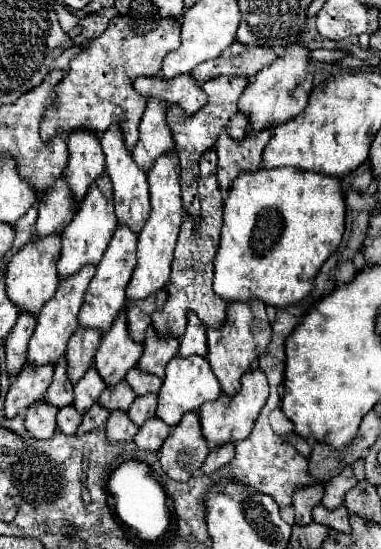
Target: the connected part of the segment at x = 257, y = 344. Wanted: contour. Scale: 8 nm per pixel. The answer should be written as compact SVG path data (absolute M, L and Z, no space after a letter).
M230 301L226 309L226 321L222 323L222 327L218 329L206 327L206 335L208 335L206 359L210 361L214 375L222 385L222 391L232 395L236 393L236 389L240 389L240 377L244 375L244 371L254 367L260 353L264 353L264 349L268 347L272 329L262 301Z

